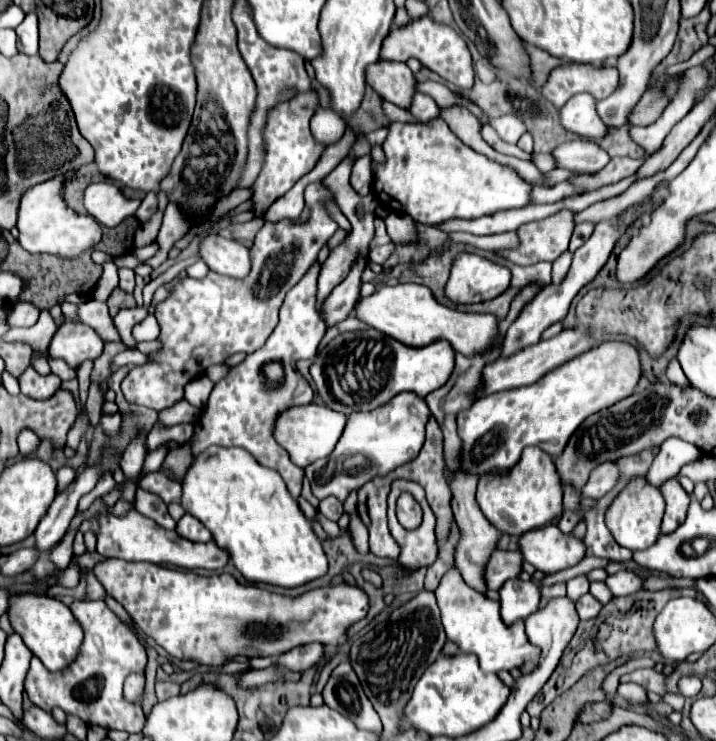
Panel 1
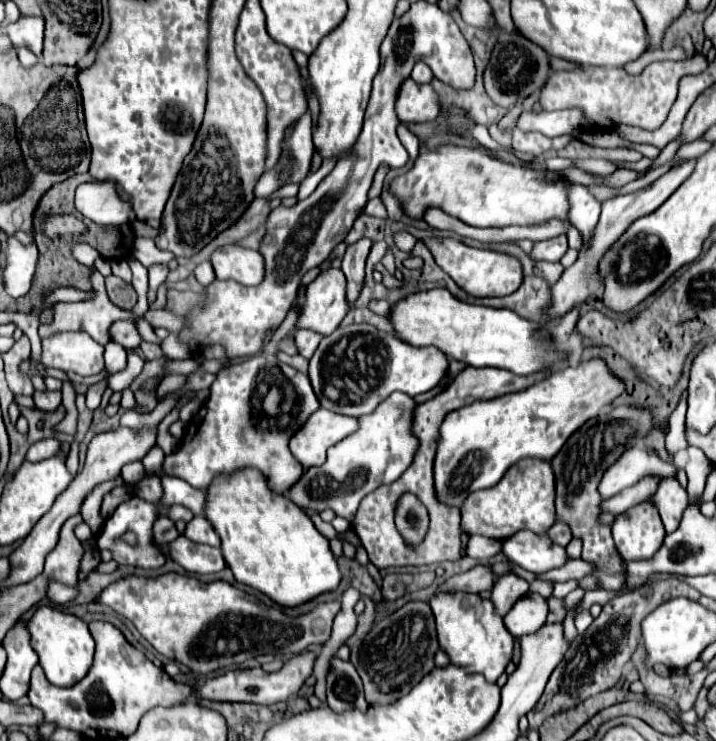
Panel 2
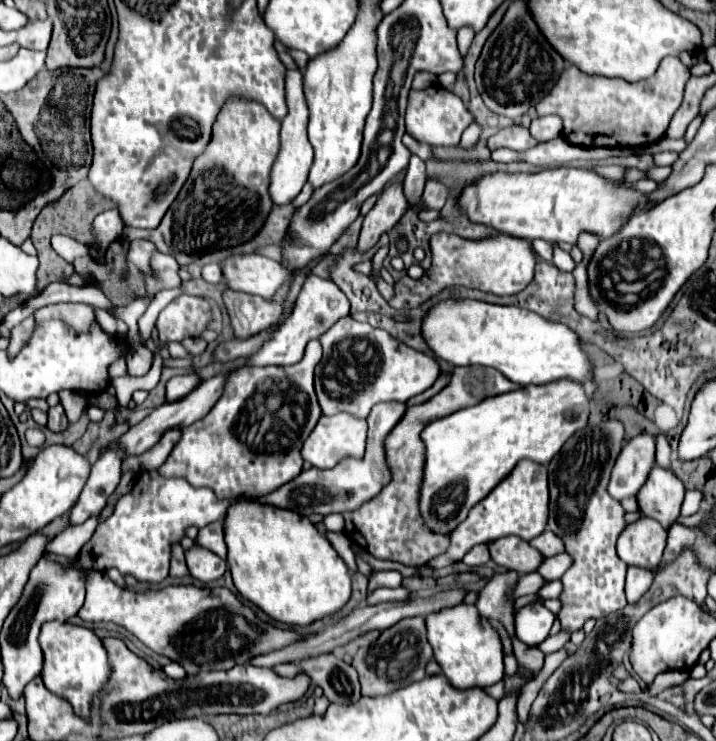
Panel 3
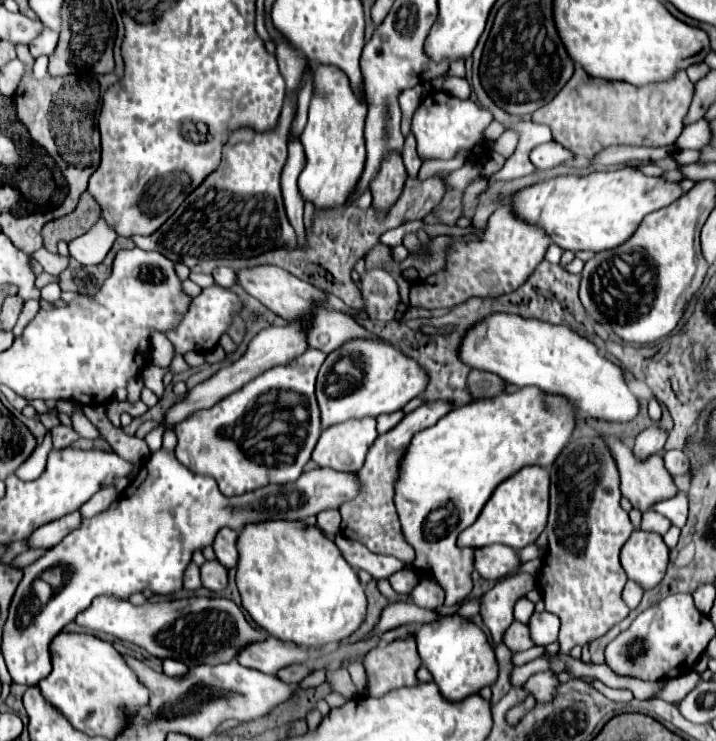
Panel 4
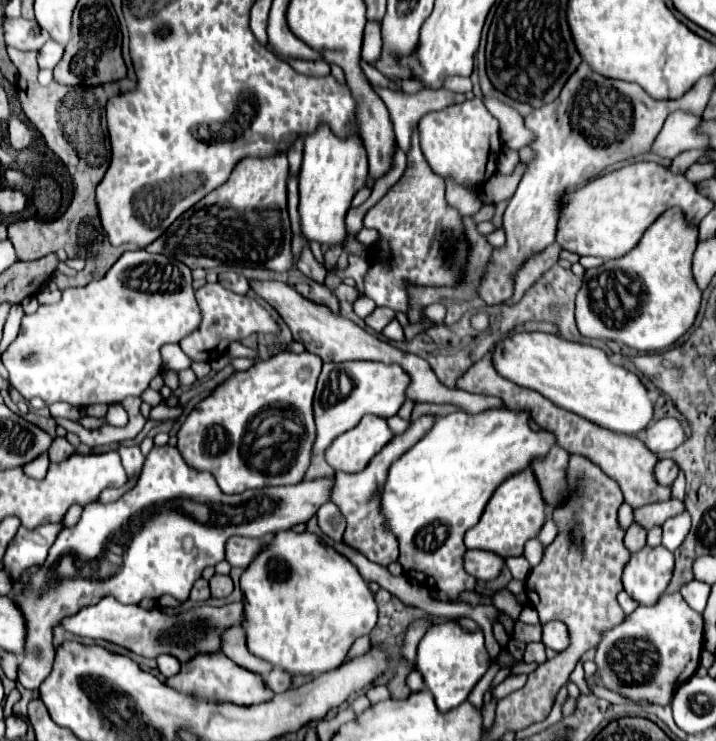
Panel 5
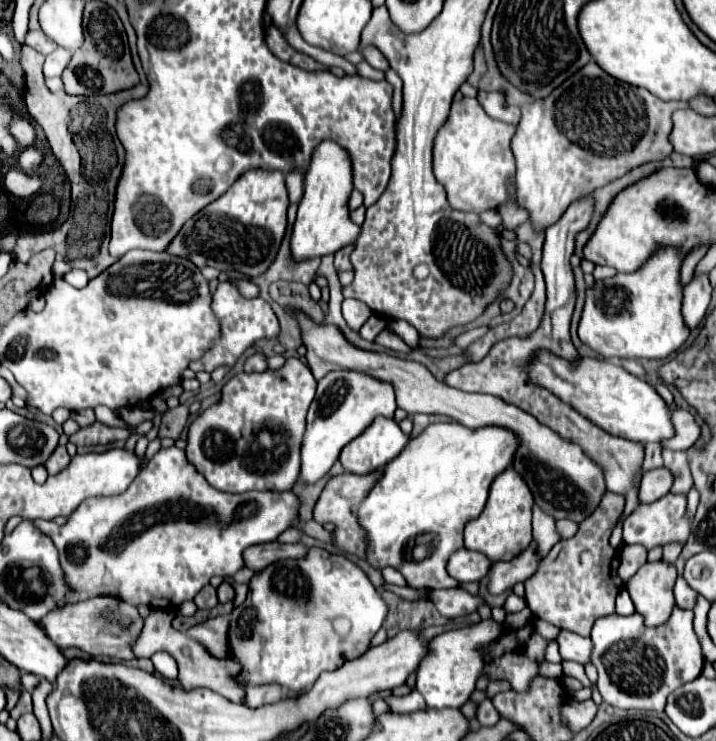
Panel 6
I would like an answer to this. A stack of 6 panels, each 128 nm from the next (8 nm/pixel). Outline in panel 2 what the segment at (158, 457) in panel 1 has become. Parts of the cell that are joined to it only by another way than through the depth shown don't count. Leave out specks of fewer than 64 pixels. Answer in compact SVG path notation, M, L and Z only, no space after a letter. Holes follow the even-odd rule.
M114 478L114 480L110 480L110 482L104 482L104 484L98 484L88 496L86 496L86 500L84 500L84 504L82 504L82 518L84 518L84 522L92 528L92 534L96 536L96 532L100 534L100 528L104 526L104 520L102 520L102 516L100 516L100 502L102 502L102 496L106 494L106 492L110 492L114 486L122 486L124 482L122 482L122 478Z

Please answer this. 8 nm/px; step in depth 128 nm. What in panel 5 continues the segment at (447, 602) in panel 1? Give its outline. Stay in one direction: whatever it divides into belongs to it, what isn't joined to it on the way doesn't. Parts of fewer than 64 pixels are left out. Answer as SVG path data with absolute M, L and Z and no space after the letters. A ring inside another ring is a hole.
M456 620L430 626L418 644L416 668L422 672L426 688L434 694L440 712L448 712L462 704L476 686L476 682L486 674L488 666L490 656L484 648L482 630L466 632Z

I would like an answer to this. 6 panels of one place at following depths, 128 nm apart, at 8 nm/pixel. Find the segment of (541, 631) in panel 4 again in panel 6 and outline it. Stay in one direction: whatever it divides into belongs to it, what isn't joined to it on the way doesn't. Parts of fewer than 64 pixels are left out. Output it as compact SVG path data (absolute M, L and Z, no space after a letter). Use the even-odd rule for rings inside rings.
M562 628L560 634L556 636L556 642L558 642L558 650L560 650L562 660L574 660L580 664L590 662L590 650L592 650L590 638L582 638L578 634L564 632L564 628Z

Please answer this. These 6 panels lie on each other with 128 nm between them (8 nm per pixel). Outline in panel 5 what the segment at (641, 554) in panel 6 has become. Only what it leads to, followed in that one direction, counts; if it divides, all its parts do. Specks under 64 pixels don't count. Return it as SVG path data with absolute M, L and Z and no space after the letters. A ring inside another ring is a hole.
M634 522L634 524L626 530L624 544L630 548L630 552L636 552L638 548L642 548L642 546L646 544L646 528L640 526L638 522Z

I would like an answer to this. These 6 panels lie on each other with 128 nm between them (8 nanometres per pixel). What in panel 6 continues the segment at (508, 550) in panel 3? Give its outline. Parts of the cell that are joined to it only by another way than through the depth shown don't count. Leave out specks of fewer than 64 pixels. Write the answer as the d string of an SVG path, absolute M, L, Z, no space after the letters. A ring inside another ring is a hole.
M462 548L450 556L448 572L460 582L478 582L490 572L490 566L492 562L484 554Z

